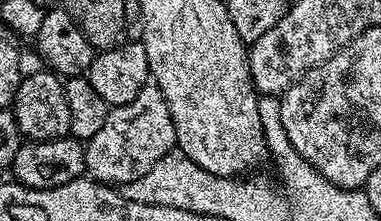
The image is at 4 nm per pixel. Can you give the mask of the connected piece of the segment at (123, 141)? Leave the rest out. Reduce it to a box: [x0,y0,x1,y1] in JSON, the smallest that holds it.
[84,83,176,187]

